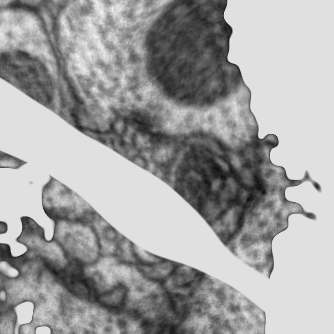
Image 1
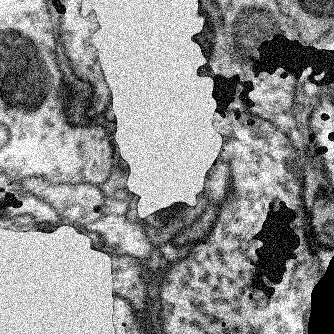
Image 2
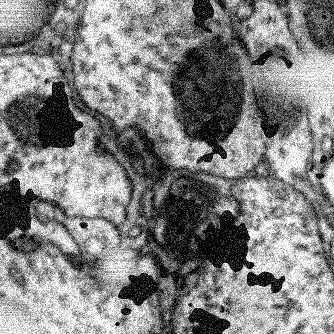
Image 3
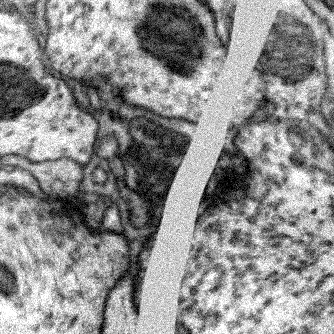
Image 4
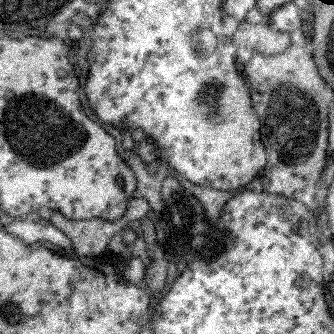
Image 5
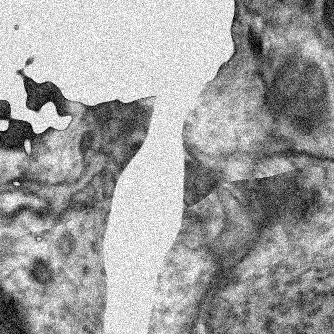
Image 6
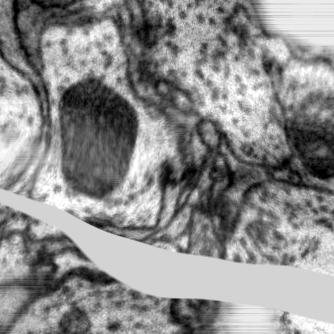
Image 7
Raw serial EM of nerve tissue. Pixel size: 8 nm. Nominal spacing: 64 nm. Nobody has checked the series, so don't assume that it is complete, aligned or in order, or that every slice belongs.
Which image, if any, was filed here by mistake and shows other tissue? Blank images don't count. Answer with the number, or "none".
none

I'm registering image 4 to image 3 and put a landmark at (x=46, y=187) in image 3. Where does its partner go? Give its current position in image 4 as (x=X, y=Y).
(x=8, y=145)

